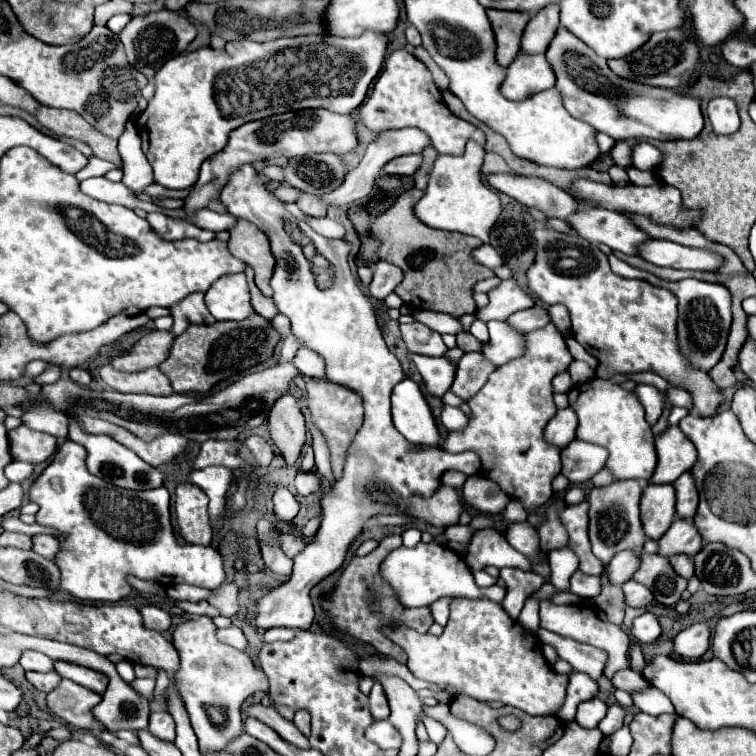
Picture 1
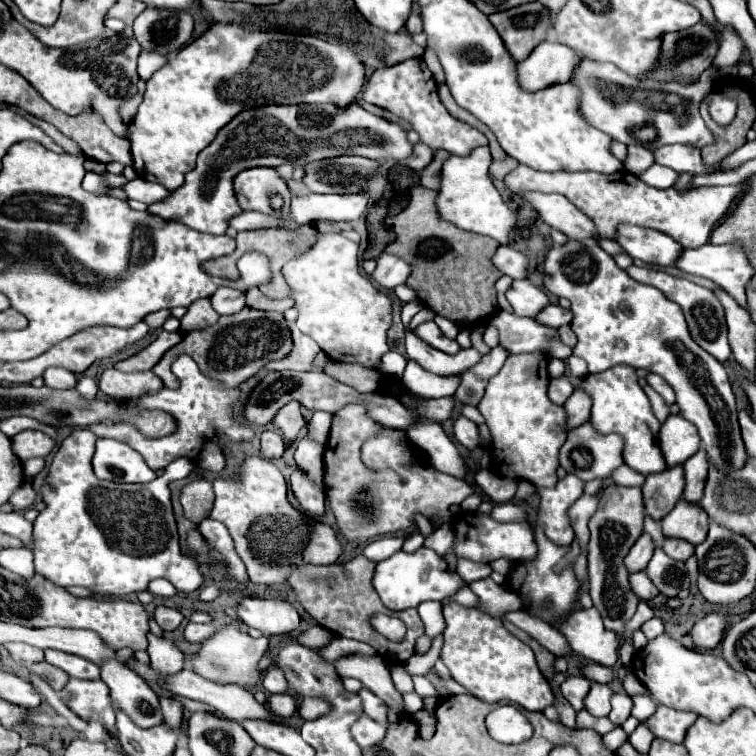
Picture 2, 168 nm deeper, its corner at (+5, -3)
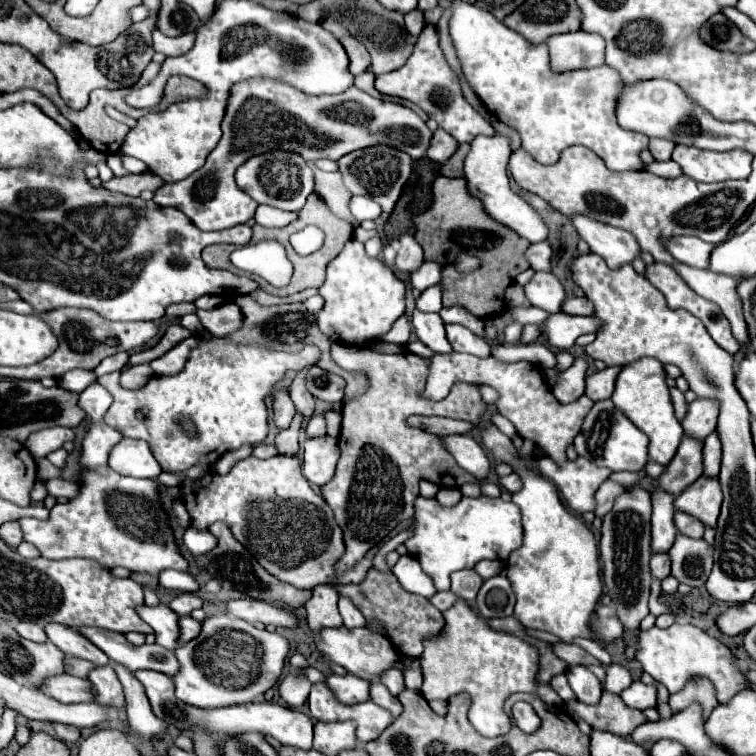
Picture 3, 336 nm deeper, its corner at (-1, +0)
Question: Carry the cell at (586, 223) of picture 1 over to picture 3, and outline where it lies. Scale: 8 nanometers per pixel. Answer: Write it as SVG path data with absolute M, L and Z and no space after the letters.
M695 236L671 238L671 240L665 240L665 246L677 260L695 268L709 268L709 256L711 256L711 250L715 248L713 244L703 242Z

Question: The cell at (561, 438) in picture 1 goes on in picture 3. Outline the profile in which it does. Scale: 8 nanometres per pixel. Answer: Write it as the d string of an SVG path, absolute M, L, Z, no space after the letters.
M609 366L601 372L595 372L593 376L587 378L585 394L589 394L589 398L593 398L595 402L601 398L611 398L619 372L621 372L621 366Z

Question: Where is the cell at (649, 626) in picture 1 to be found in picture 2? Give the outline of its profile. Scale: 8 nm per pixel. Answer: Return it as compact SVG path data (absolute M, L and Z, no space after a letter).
M653 617L653 619L649 619L649 621L645 621L641 625L641 631L645 633L647 639L655 639L655 637L659 637L663 633L663 621L659 617Z

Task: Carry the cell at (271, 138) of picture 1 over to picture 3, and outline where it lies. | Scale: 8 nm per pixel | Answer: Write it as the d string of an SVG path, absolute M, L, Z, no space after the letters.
M275 78L237 82L229 92L221 130L223 138L209 154L203 168L195 170L185 180L163 184L153 196L155 204L181 210L199 230L225 230L255 216L259 204L243 194L233 178L237 166L251 156L273 148L285 148L297 150L309 162L319 158L339 160L353 150L387 144L409 152L411 158L417 160L425 156L433 138L433 132L411 108L373 98L355 86L335 96L311 96Z

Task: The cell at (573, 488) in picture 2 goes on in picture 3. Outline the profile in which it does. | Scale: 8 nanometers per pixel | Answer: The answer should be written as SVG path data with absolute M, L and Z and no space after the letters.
M541 456L537 466L543 476L553 480L567 506L579 514L595 510L595 492L613 474L609 468L599 468L595 462L589 462L589 458L579 456L565 460L561 466L549 456Z

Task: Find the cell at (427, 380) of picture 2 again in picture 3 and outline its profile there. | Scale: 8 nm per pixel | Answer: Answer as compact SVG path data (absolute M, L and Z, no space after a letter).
M435 354L431 358L431 370L425 390L421 392L423 398L433 402L443 400L450 392L450 387L456 382L467 382L477 385L493 386L501 398L497 400L497 410L507 420L511 420L521 438L533 440L549 458L555 462L565 460L565 448L573 442L579 434L585 414L591 410L593 400L589 396L581 396L573 404L561 404L553 398L549 384L543 378L543 370L531 362L499 362L495 356L477 358L469 354Z

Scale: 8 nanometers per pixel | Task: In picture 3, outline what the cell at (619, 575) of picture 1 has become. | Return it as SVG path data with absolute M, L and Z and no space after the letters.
M657 488L651 496L653 496L651 550L653 550L653 554L657 554L657 552L667 552L673 546L675 536L677 536L677 528L675 528L675 522L673 522L673 514L675 514L673 500L675 500L675 496L661 490L661 488Z

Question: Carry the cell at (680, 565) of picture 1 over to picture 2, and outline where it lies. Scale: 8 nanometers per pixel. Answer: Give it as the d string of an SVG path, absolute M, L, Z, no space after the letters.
M663 541L663 551L671 557L671 559L675 559L675 561L687 561L691 555L693 555L693 551L695 551L695 547L693 545L687 545L687 543L683 543L683 541Z

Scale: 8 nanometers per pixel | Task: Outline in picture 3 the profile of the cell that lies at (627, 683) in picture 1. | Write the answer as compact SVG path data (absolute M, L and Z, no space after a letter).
M555 642L551 644L555 656L559 656L561 660L565 660L569 666L573 664L585 664L585 666L591 666L591 664L601 664L597 662L589 652L585 652L581 646L577 644L565 644L565 642Z

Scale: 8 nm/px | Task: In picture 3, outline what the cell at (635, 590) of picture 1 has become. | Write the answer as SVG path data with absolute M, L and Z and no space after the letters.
M667 552L651 556L651 574L659 580L663 580L671 574L671 558L669 558Z

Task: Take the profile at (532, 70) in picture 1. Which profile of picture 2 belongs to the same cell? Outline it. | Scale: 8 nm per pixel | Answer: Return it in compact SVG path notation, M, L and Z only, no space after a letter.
M541 41L527 59L517 63L517 81L523 91L537 91L557 83L567 83L575 65L577 51L557 41Z

